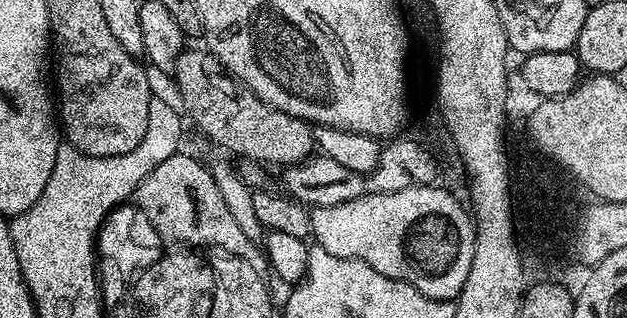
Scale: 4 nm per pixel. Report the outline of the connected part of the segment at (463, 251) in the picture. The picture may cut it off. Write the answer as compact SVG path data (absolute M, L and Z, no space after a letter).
M436 184L412 185L390 193L364 193L357 199L335 203L333 207L316 207L310 212L311 237L320 248L343 259L355 259L375 267L379 275L387 275L396 281L406 281L423 295L437 301L453 301L461 294L463 283L471 267L471 238L475 225L471 213L453 198L454 194Z

